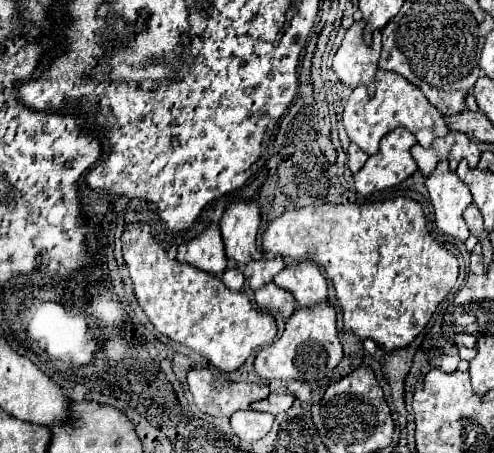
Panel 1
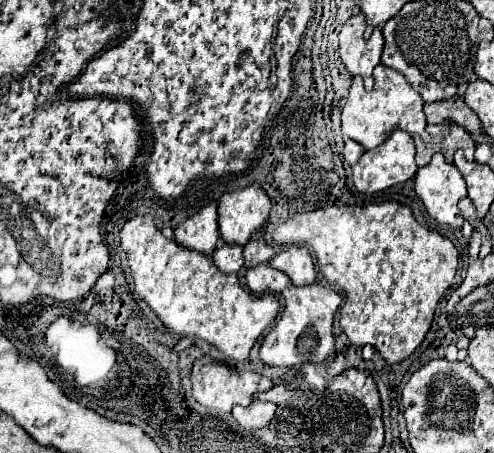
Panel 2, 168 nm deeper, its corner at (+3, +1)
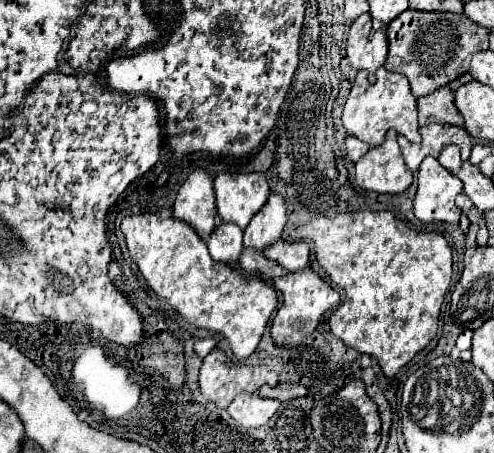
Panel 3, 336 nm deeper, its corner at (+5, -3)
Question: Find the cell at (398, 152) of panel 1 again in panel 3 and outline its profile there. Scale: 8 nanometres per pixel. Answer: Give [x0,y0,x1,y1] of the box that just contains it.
[357,129,413,193]

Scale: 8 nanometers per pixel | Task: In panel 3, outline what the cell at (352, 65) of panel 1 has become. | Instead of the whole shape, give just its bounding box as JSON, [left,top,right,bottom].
[347,13,387,73]

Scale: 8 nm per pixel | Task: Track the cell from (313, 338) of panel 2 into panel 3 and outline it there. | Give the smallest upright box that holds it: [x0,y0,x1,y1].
[271,267,339,347]

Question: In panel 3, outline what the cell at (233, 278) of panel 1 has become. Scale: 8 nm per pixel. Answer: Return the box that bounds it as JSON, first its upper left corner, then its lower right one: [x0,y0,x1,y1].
[207,223,243,263]

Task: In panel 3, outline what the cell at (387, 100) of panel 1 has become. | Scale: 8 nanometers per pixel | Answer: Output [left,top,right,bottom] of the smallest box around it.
[343,67,419,147]

